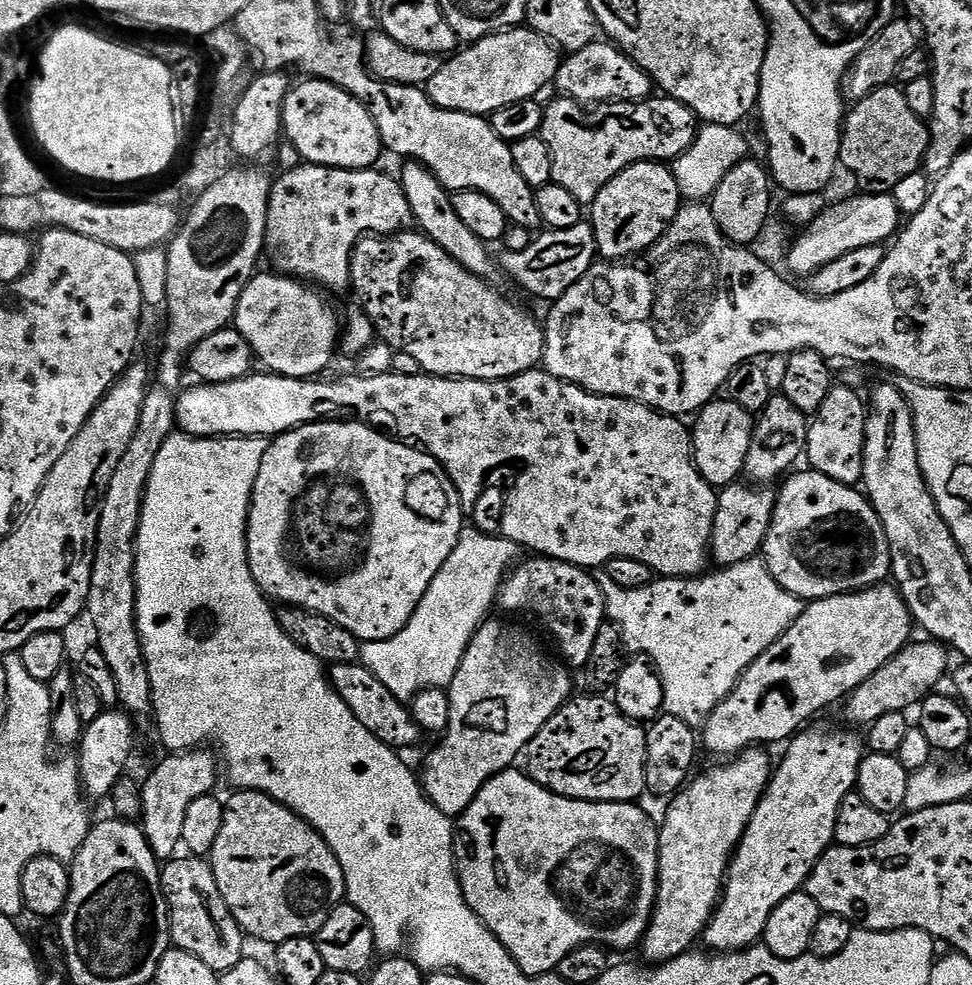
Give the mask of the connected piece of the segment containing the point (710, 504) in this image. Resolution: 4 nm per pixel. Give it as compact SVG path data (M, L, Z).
M543 370L523 372L512 376L508 380L458 380L451 376L407 376L397 372L387 372L381 376L369 374L369 376L344 376L341 380L324 380L325 378L290 378L289 376L277 376L275 374L263 374L256 376L249 374L238 378L234 382L222 382L221 384L197 383L197 388L185 387L181 391L179 400L176 401L176 422L179 431L187 432L189 436L262 436L275 438L284 432L295 428L301 428L304 424L315 424L329 418L363 418L372 422L375 416L389 416L396 423L397 437L408 442L418 442L419 447L430 453L437 462L448 472L448 477L454 482L454 486L460 495L460 503L465 509L472 507L480 500L484 492L484 483L495 472L505 472L516 477L508 488L508 497L504 500L504 517L500 520L499 531L503 539L512 540L521 549L529 548L529 553L539 554L549 560L561 560L577 564L580 568L589 570L599 569L607 565L614 558L634 558L634 562L646 562L653 573L660 578L695 578L705 571L710 564L710 545L712 543L712 527L716 521L717 489L706 483L702 474L696 469L694 453L692 451L692 434L683 419L675 416L665 416L655 408L647 408L645 404L637 400L623 400L621 396L599 396L588 392L585 388L579 388L577 384L571 384L565 380L554 378Z

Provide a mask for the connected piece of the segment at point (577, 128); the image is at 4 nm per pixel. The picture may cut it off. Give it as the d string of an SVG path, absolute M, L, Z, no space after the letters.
M671 98L635 100L633 104L613 102L592 107L581 104L579 100L555 99L544 104L544 117L538 135L544 139L546 146L550 146L552 183L570 190L570 194L574 194L582 206L591 205L592 200L598 198L598 190L602 190L610 178L631 164L643 160L675 161L696 140L698 117L685 104Z

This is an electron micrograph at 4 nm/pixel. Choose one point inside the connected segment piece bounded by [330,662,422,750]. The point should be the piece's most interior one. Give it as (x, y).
(387, 717)

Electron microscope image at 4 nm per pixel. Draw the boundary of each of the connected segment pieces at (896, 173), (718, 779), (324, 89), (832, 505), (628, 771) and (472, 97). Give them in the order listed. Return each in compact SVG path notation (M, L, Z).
M889 86L874 90L866 98L855 101L844 118L844 130L840 134L840 164L848 167L858 179L872 190L891 190L906 178L906 174L921 171L924 156L928 153L929 125L906 103L903 87Z
M757 746L748 748L745 752L741 752L739 756L729 759L727 762L720 762L717 768L712 768L709 772L704 772L700 777L697 775L695 779L684 785L675 796L671 797L668 813L664 816L664 824L659 829L660 833L660 873L658 874L658 890L656 891L656 907L652 909L652 920L648 923L648 928L644 932L642 941L642 949L644 948L644 956L649 965L664 964L668 960L678 958L682 953L689 951L693 947L695 940L699 941L704 935L704 931L708 929L708 923L712 921L712 915L716 912L716 905L720 903L720 897L724 890L724 881L728 875L728 866L732 863L732 853L735 852L737 846L740 845L740 839L744 836L744 831L748 829L750 818L754 814L754 810L758 806L760 799L764 797L764 792L768 789L768 782L772 778L774 771L774 760L771 760L764 752L763 747Z
M319 78L301 79L284 103L283 135L298 146L301 161L331 168L370 168L385 151L370 110L346 90Z
M799 472L779 485L776 509L764 539L762 559L772 577L805 602L885 583L892 575L890 542L867 495L821 472Z
M604 694L588 695L592 696L573 695L538 730L526 749L526 775L538 786L571 800L593 800L599 804L639 801L646 792L645 725L626 718L615 699Z
M517 26L493 32L449 55L442 70L430 78L426 91L439 108L487 117L502 106L510 106L510 102L539 97L539 92L555 81L561 59L552 41L527 26Z

